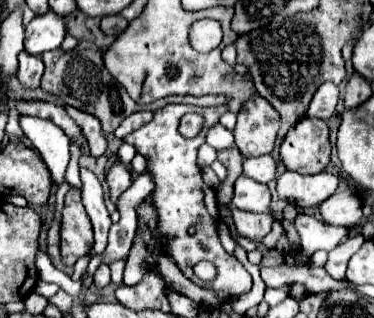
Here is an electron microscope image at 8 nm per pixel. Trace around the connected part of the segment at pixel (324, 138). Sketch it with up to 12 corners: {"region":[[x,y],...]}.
{"region":[[302,118],[280,158],[288,170],[318,174],[330,162],[328,126]]}

